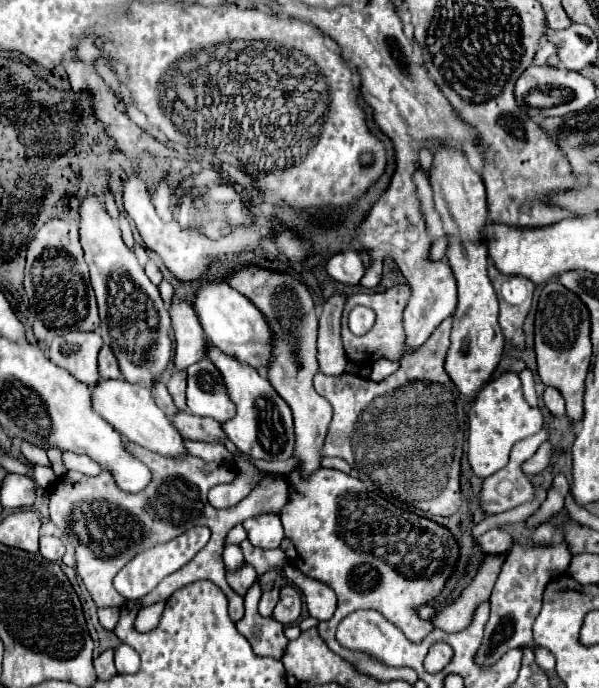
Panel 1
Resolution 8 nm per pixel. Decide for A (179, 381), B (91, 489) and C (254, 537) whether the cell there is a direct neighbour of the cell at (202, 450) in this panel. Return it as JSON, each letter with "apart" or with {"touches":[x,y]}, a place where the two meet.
{"A":"apart","B":{"touches":[209,462]},"C":"apart"}

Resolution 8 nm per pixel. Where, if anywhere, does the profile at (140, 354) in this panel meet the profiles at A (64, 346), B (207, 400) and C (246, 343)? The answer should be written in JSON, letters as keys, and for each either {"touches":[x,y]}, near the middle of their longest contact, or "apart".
{"A":{"touches":[101,336]},"B":"apart","C":"apart"}

